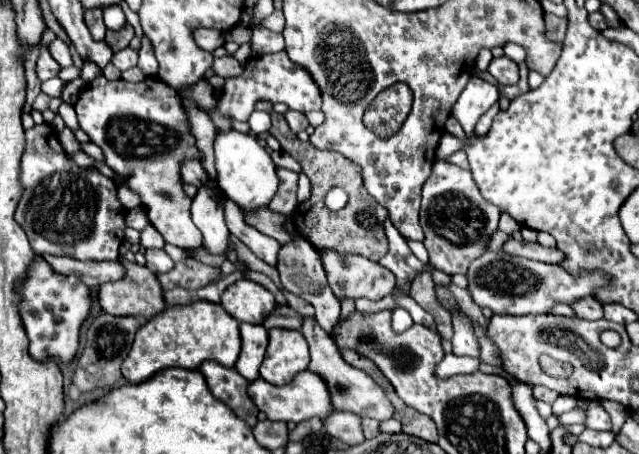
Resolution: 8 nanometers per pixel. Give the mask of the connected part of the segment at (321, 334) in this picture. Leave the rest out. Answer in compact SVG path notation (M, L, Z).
M305 316L303 318L303 326L301 326L301 334L305 336L309 350L311 350L311 362L309 368L313 372L319 372L319 376L323 376L323 380L327 380L333 404L337 410L347 410L347 412L355 412L359 416L369 416L375 418L379 422L383 420L391 420L393 418L393 406L387 400L387 396L383 394L383 388L363 370L353 368L351 364L347 364L341 356L341 350L337 348L337 344L333 342L333 338L319 326L319 322L315 318Z

